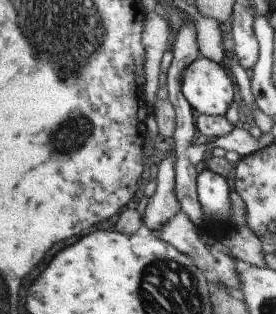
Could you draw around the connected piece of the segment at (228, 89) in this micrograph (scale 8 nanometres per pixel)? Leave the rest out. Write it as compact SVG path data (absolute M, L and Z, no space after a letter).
M199 58L183 72L181 91L200 115L225 116L234 102L235 86L219 60Z

